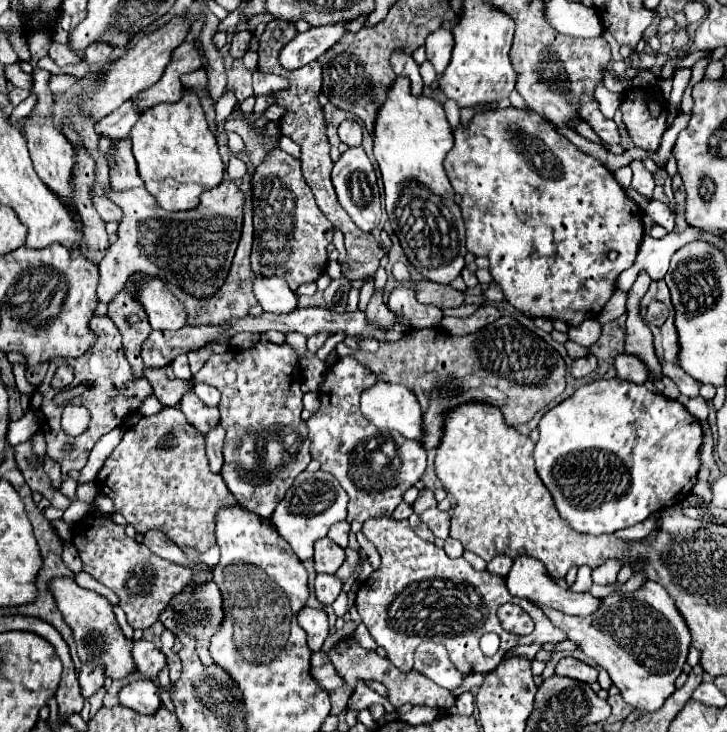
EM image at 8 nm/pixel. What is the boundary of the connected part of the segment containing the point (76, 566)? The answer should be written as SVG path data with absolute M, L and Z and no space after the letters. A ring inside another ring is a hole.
M67 541L65 547L63 547L63 561L65 561L65 565L67 565L73 573L81 571L81 559L79 559L77 549L75 549L75 545L73 545L71 541Z

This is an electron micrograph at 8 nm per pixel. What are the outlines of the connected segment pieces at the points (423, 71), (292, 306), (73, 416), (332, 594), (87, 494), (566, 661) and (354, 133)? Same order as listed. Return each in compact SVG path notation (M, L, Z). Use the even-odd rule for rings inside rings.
M426 60L420 65L420 74L424 82L423 94L439 100L440 96L433 93L431 84L436 80L437 73L432 64Z
M257 277L253 291L263 311L269 313L291 313L297 309L297 297L281 277Z
M67 405L63 409L63 419L61 419L61 427L67 435L77 437L81 435L89 425L89 413L83 407L75 407L75 405Z
M319 573L315 579L315 595L325 605L333 603L335 597L341 593L341 589L343 589L343 579L339 579L337 575Z
M89 481L89 483L83 483L83 485L77 487L77 499L79 499L79 501L91 503L93 497L95 497L95 493L97 493L97 487L95 487L91 481Z
M563 657L563 659L557 663L557 667L555 667L555 675L573 677L573 679L587 681L587 683L597 681L597 669L595 669L595 667L589 667L589 665L585 665L585 663L581 663L581 661L575 659L575 657Z
M351 119L343 121L343 123L339 125L339 139L341 139L343 143L347 143L349 147L361 145L361 125L359 125L357 121L351 121Z

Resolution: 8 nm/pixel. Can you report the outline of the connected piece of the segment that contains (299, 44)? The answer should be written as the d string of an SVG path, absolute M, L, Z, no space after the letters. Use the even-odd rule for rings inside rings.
M343 19L333 25L319 25L305 33L297 33L291 39L291 43L287 43L281 49L279 53L281 65L285 69L297 69L311 63L313 59L319 59L323 53L327 53L327 49L331 49L347 33L349 23L351 21Z

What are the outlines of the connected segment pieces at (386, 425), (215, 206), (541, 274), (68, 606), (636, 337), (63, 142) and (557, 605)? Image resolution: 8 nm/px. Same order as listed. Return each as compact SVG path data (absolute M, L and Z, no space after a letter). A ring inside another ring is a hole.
M377 381L361 393L361 413L379 429L399 431L407 439L421 439L421 407L405 385Z
M223 181L221 185L213 187L211 191L203 191L199 197L199 205L189 211L171 213L171 211L161 209L157 199L145 187L123 191L123 193L109 191L109 199L123 209L125 217L117 231L117 235L119 235L117 243L113 243L109 247L103 263L99 263L101 281L99 281L97 297L101 303L109 305L115 299L115 289L119 289L123 285L123 271L131 271L131 269L137 271L137 267L151 267L151 275L175 283L177 287L181 287L195 299L209 299L219 291L219 287L225 283L225 277L231 269L231 261L235 257L235 249L239 243L239 235L241 235L243 193L231 181Z
M507 107L507 109L495 109L495 111L485 111L485 113L475 113L471 123L467 125L457 125L453 129L455 145L445 157L445 171L447 177L455 189L455 193L461 197L461 215L465 221L467 229L467 249L475 255L487 257L489 259L489 271L493 281L503 289L505 299L523 311L527 317L549 317L549 319L563 319L569 325L579 325L585 319L593 319L599 315L599 309L603 309L605 301L609 301L611 293L615 291L615 279L621 271L629 269L635 261L639 243L643 239L643 211L625 195L625 191L619 187L619 183L613 179L613 173L605 169L597 159L585 155L579 151L567 137L563 137L555 123L543 117L541 113L533 109L517 109L517 107ZM609 251L617 251L619 257L617 261L609 261Z
M55 577L49 581L49 591L55 597L55 603L59 611L63 613L65 623L73 629L77 653L81 661L99 661L105 665L105 675L111 679L123 679L131 671L135 671L135 663L131 657L133 643L123 637L123 631L119 629L111 603L97 595L95 591L87 591L75 583L71 577Z
M643 271L643 273L639 273L631 291L627 293L629 295L629 299L627 299L627 333L625 333L625 351L623 353L635 355L639 361L643 361L649 369L651 379L655 379L655 377L661 379L663 373L661 373L661 365L653 351L653 335L651 335L647 323L639 315L639 305L641 305L643 295L649 289L649 283L651 283L651 277Z
M35 67L31 73L31 93L37 97L37 103L31 115L25 117L25 139L29 143L29 155L37 175L45 185L49 185L49 189L59 191L59 197L63 195L63 199L67 199L67 203L71 205L71 169L75 165L73 147L53 123L53 93L49 89L49 77L51 73L39 67Z
M521 555L513 561L513 567L509 571L509 575L505 577L507 579L507 589L511 595L515 597L521 597L521 599L529 599L529 601L535 601L537 605L545 605L545 607L553 607L561 613L569 613L569 615L591 615L601 599L585 593L585 595L579 595L579 593L571 593L567 589L561 589L551 577L549 573L545 571L545 567L539 563L539 559L533 559L533 557L527 557L527 555Z

